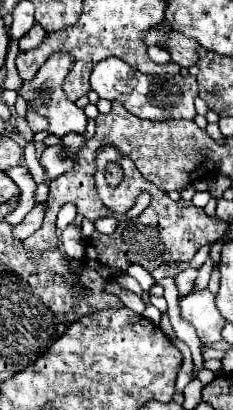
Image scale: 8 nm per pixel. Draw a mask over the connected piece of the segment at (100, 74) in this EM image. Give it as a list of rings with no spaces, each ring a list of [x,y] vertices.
[[[109,58],[99,62],[93,68],[91,74],[91,90],[99,94],[99,98],[107,98],[111,102],[123,104],[123,108],[137,116],[137,118],[147,118],[147,120],[169,120],[169,118],[185,118],[193,120],[195,114],[195,98],[197,98],[197,80],[195,76],[143,76],[137,70],[129,68],[123,60]]]

